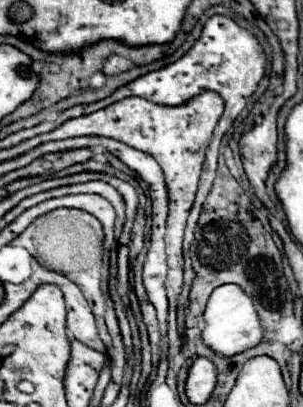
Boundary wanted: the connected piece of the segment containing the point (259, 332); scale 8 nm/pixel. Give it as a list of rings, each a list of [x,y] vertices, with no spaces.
[[[233,283],[219,285],[205,307],[205,327],[203,327],[203,341],[205,345],[225,357],[233,357],[237,353],[243,353],[251,347],[255,347],[263,339],[263,329],[259,325],[259,317],[255,311],[255,305],[251,297]]]

